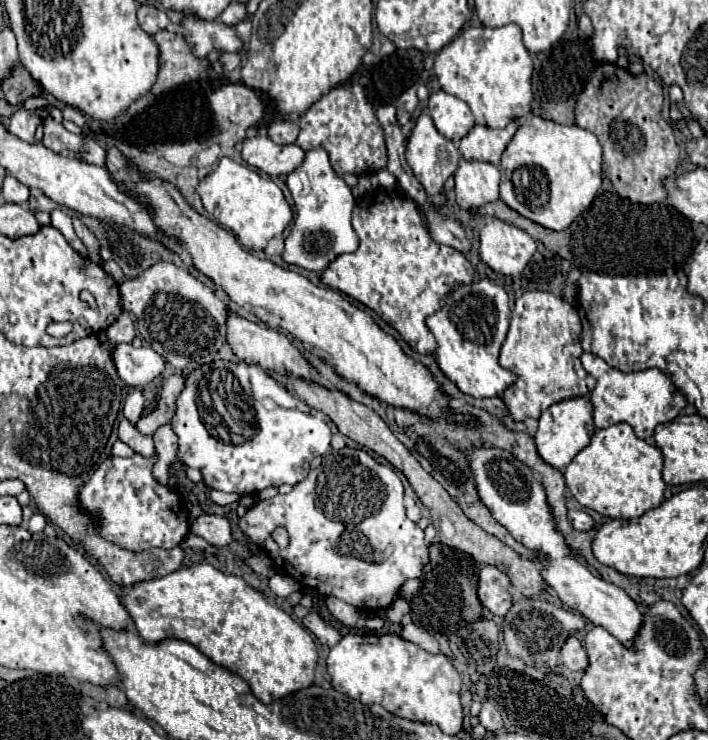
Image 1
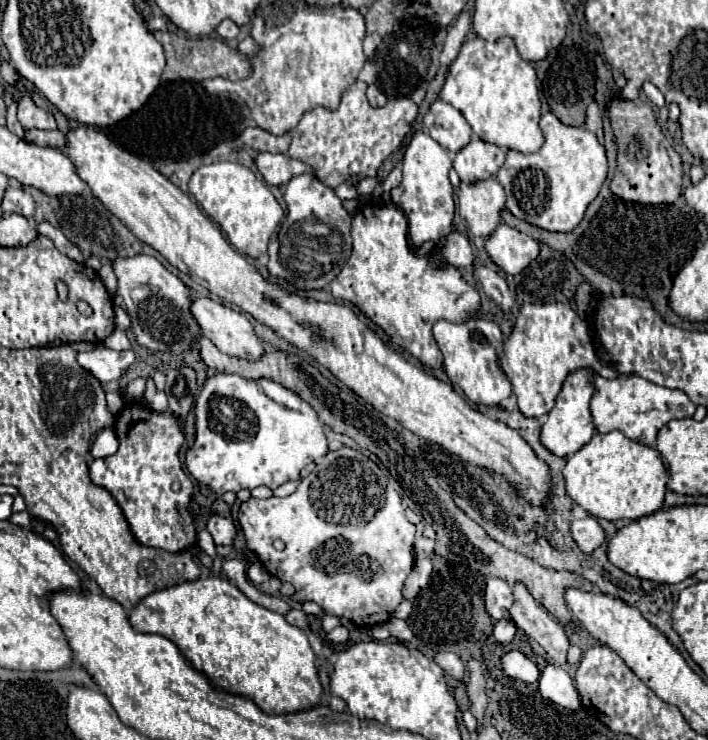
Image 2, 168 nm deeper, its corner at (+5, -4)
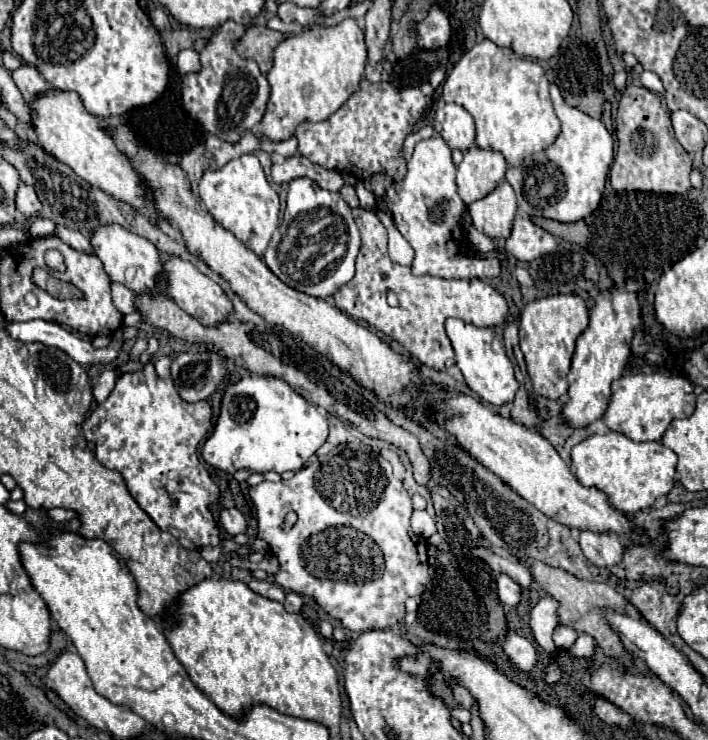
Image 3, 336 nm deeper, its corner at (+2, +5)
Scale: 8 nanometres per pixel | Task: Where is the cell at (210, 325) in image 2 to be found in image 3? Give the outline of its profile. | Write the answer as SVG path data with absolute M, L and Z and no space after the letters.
M172 258L172 260L164 262L164 268L168 272L166 292L184 312L194 316L204 326L220 326L220 322L232 320L232 312L234 312L232 300L226 296L226 292L214 280L204 276L194 264L180 260L180 258Z

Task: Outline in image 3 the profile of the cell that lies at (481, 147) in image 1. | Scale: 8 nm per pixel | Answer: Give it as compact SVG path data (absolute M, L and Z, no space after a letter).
M472 146L464 154L464 160L460 162L456 176L458 192L464 204L468 206L470 202L492 192L498 186L498 182L504 180L506 166L506 158L500 152Z

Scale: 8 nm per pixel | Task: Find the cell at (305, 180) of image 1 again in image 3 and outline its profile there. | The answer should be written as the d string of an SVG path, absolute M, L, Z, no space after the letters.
M310 178L292 180L280 234L282 240L278 248L268 248L264 252L264 262L286 286L310 296L326 298L332 296L340 284L352 280L356 254L360 252L360 232L350 206L338 192L324 190Z

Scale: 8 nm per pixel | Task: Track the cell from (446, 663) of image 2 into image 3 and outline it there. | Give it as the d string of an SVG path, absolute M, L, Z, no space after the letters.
M456 684L456 688L454 688L454 698L460 702L460 706L464 706L464 708L472 708L472 704L474 704L474 698L472 698L472 694L462 686L462 684Z

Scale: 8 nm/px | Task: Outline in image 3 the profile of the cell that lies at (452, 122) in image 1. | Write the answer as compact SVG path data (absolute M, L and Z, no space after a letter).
M440 102L436 106L432 126L448 142L450 148L458 148L462 152L468 150L476 140L472 116L456 104Z

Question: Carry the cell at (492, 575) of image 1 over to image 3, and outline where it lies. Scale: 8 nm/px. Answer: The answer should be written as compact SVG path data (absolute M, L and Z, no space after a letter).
M500 574L498 576L498 598L500 602L510 608L510 606L516 606L520 602L520 596L522 596L522 588L506 574Z

